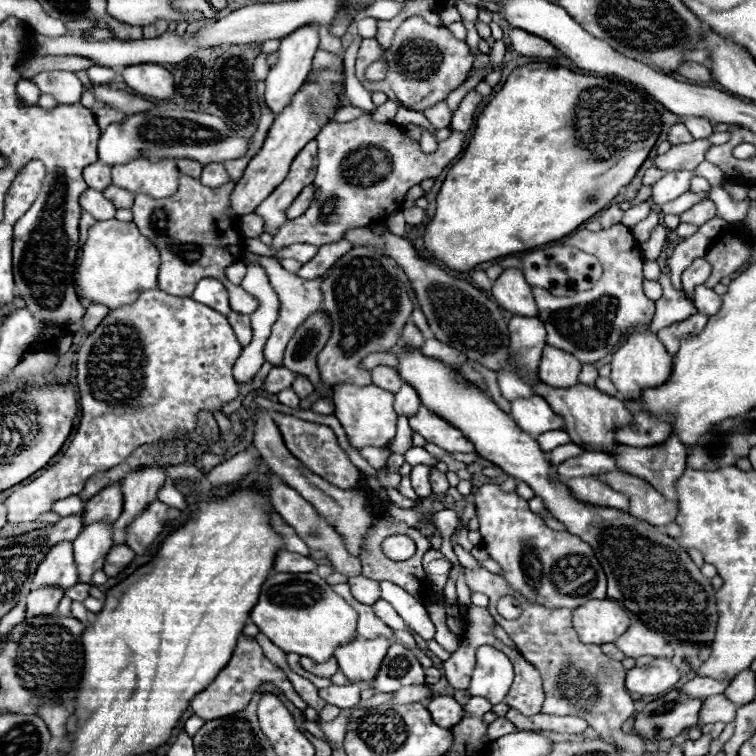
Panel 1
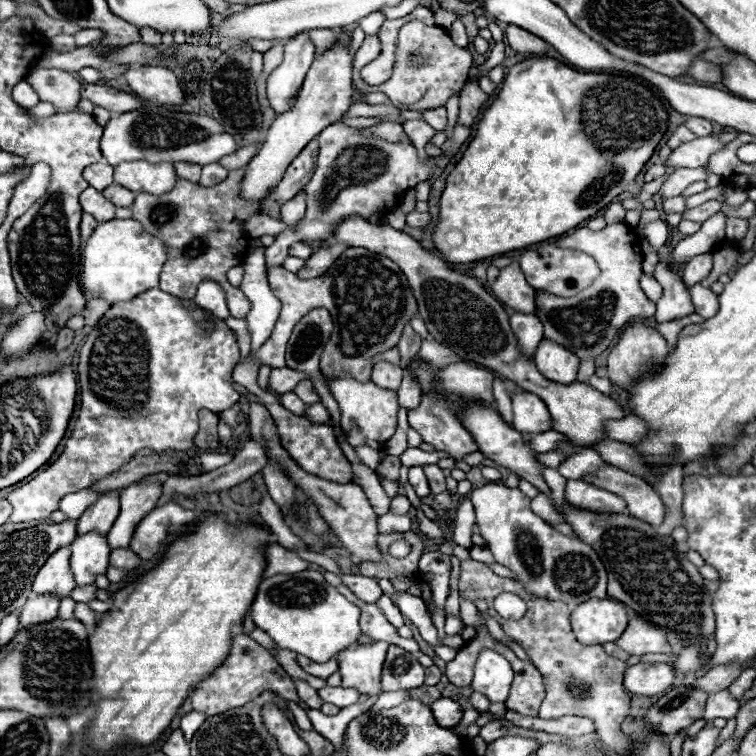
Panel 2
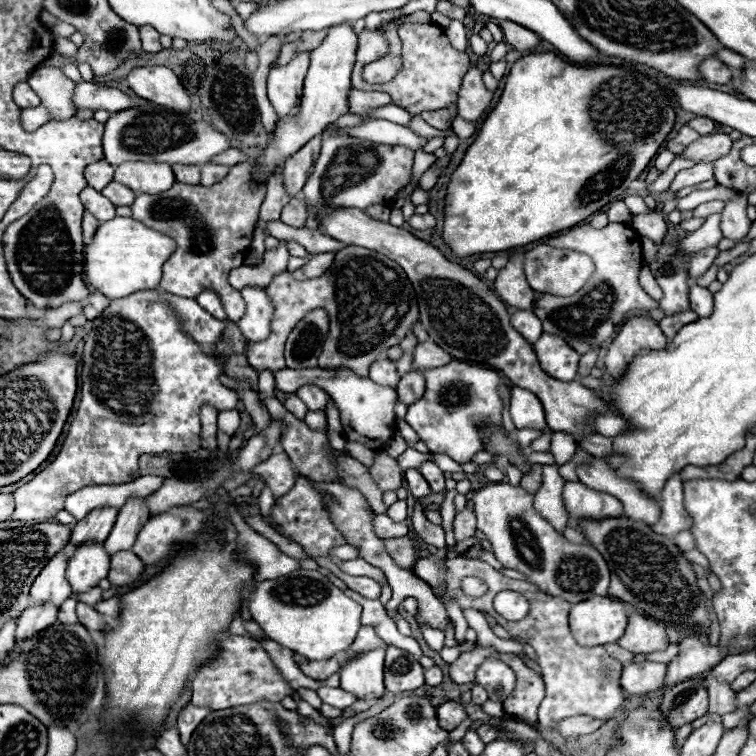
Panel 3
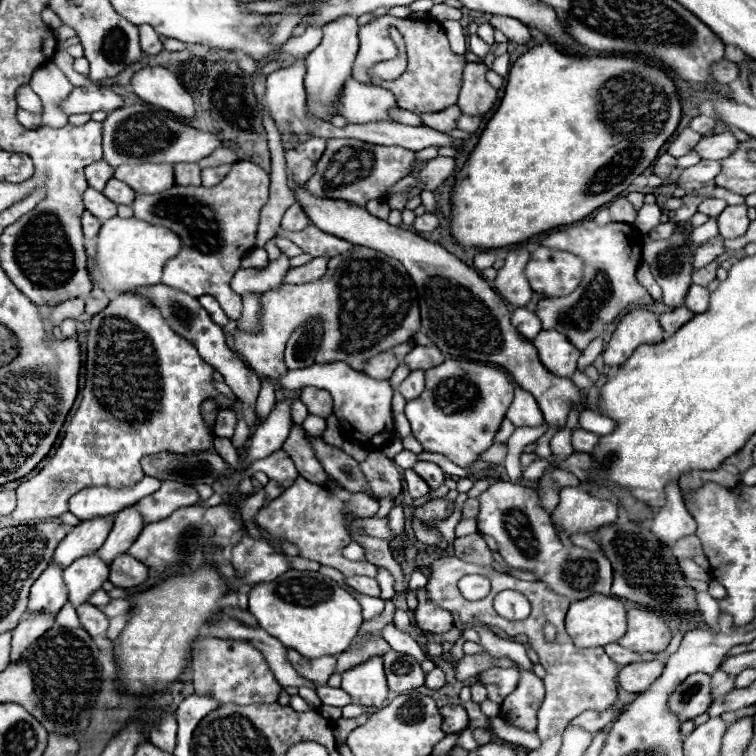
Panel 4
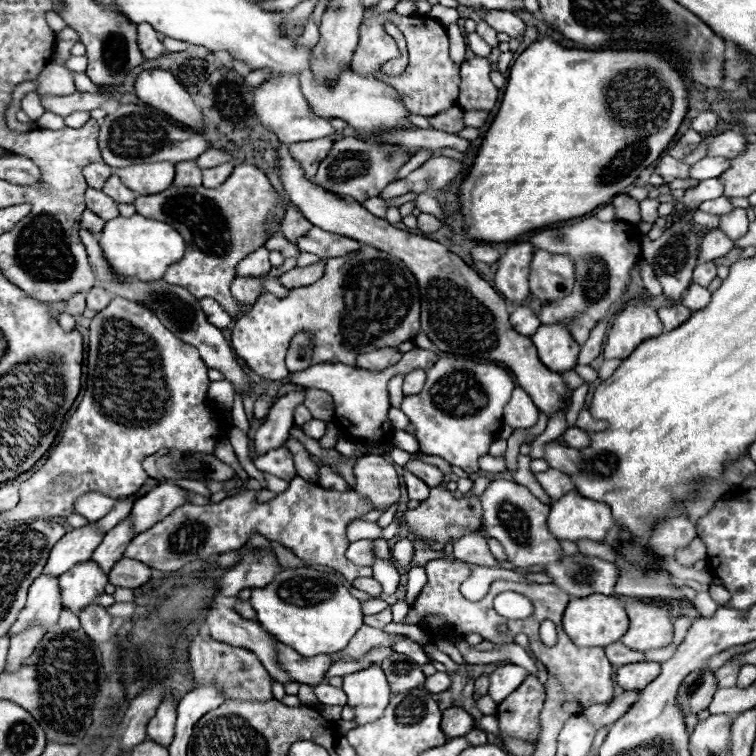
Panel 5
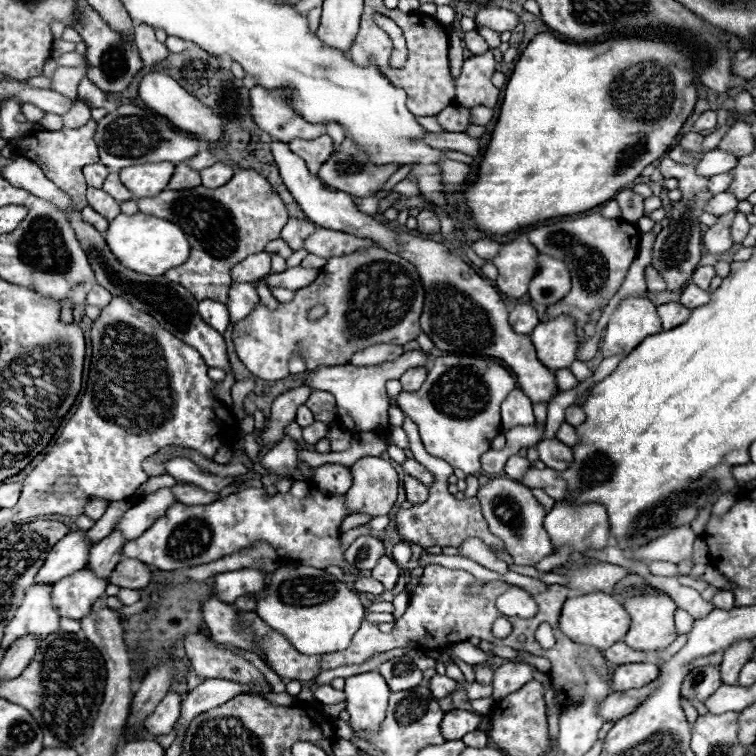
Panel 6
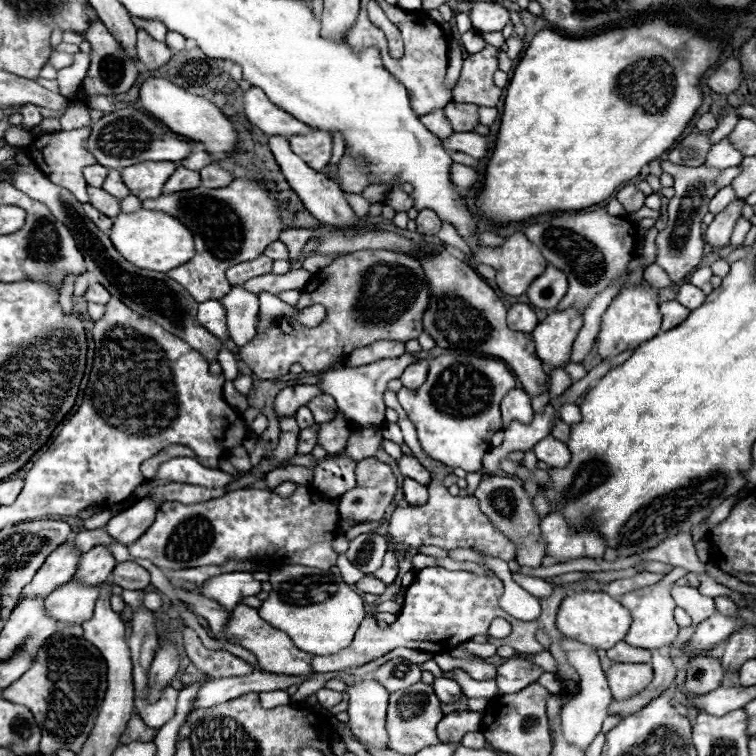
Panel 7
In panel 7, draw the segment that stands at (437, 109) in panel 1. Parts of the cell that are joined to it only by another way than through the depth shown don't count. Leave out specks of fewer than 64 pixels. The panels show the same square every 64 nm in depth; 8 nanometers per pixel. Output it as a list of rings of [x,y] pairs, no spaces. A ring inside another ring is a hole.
[[[450,102],[444,108],[444,114],[450,120],[454,132],[470,132],[470,130],[474,130],[480,124],[480,120],[478,120],[478,106],[474,106],[474,104]]]

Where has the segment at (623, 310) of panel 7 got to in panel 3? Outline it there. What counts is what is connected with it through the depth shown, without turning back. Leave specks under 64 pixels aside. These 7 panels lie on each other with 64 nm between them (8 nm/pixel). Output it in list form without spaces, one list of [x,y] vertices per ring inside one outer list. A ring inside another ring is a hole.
[[[632,316],[620,326],[616,338],[608,348],[608,354],[604,358],[606,370],[610,376],[620,378],[638,350],[642,348],[662,350],[664,346],[666,346],[666,336],[660,332],[658,324],[652,318]]]

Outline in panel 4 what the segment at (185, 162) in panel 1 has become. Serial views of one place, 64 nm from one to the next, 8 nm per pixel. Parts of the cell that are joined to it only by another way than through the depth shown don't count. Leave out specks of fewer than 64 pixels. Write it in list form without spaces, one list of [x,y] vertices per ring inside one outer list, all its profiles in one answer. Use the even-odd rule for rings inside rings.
[[[174,164],[178,186],[200,186],[200,166],[198,164]]]

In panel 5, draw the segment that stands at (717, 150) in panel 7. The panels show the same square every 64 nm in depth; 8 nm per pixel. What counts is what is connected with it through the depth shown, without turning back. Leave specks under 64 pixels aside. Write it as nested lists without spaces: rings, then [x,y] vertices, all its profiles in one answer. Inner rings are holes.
[[[704,156],[702,160],[698,160],[692,166],[690,176],[696,178],[696,180],[708,180],[708,178],[718,178],[726,170],[728,170],[728,158],[724,158],[724,156]]]

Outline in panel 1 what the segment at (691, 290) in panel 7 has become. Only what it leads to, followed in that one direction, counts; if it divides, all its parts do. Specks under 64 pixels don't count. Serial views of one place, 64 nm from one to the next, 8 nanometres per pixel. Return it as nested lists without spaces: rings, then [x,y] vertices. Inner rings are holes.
[[[696,286],[692,300],[694,300],[694,306],[698,308],[698,312],[706,314],[706,316],[716,314],[720,310],[720,306],[722,306],[722,298],[714,290],[710,290],[706,286]]]

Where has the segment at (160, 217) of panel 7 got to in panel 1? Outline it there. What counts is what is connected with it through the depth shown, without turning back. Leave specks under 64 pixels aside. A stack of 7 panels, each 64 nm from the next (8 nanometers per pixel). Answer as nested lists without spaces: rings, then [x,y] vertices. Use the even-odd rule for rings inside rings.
[[[114,218],[96,222],[94,228],[88,232],[88,240],[82,246],[76,292],[82,300],[98,302],[114,310],[122,304],[132,304],[140,296],[140,292],[156,288],[158,268],[158,248],[138,232],[134,222],[118,222]]]

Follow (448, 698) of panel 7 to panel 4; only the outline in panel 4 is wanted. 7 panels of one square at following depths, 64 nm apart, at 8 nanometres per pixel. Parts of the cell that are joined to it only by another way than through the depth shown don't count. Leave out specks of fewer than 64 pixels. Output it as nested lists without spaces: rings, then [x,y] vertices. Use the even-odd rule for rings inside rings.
[[[434,668],[432,672],[428,672],[426,674],[426,688],[430,688],[430,690],[440,690],[442,686],[446,684],[446,676],[444,676],[444,672],[440,670],[440,668]]]

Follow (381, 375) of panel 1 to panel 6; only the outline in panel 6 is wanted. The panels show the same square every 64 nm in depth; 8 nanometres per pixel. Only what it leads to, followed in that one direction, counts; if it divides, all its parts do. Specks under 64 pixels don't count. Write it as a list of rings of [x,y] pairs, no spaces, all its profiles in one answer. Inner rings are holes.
[[[376,344],[372,348],[366,348],[364,352],[356,352],[356,356],[352,356],[350,364],[354,366],[376,366],[388,360],[396,360],[398,356],[402,356],[404,350],[398,344]]]

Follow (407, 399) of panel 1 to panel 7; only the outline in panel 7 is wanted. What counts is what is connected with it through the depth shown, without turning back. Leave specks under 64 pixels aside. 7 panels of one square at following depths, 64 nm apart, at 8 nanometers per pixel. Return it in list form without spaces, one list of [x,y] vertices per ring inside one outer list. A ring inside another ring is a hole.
[[[418,360],[416,364],[412,364],[412,368],[404,370],[404,376],[400,376],[400,380],[406,388],[416,390],[424,384],[426,374],[428,374],[428,360]]]

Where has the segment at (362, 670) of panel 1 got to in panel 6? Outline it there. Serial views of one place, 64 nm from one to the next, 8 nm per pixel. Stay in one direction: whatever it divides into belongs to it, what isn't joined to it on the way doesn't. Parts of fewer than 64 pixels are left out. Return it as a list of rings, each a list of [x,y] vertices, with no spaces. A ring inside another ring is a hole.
[[[366,672],[346,678],[346,702],[350,712],[350,726],[354,732],[366,730],[376,734],[386,716],[390,688],[378,672]]]

